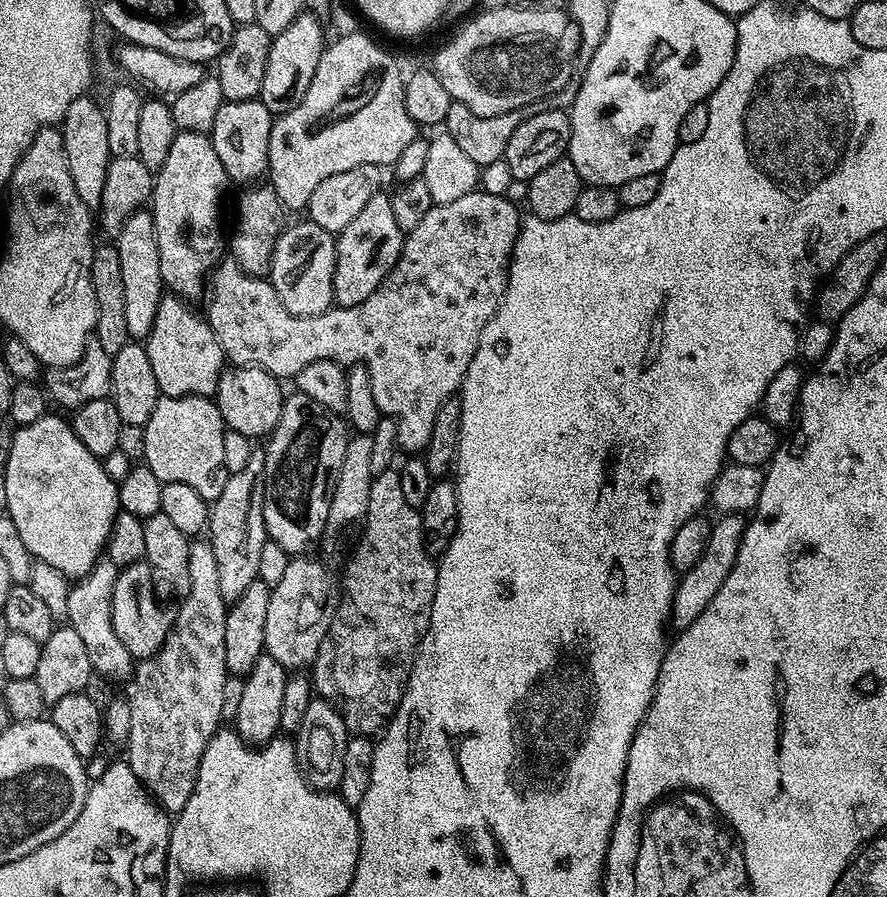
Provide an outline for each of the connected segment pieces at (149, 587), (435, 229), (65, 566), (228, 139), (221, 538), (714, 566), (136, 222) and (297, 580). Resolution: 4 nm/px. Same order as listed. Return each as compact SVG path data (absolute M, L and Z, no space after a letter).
M145 559L121 568L118 582L114 582L112 599L114 631L118 634L122 646L130 650L132 659L136 662L153 656L162 646L162 642L166 642L168 632L172 629L173 613L167 612L163 608L162 600L156 596L156 583L152 567Z
M483 190L465 194L462 198L457 198L455 202L433 204L430 214L426 214L426 218L422 218L422 222L418 222L418 226L414 226L414 230L405 235L404 249L398 258L398 262L392 267L390 274L386 274L382 286L378 286L378 290L374 290L374 294L370 294L370 298L366 298L366 302L358 302L358 306L346 306L345 308L333 306L327 312L313 316L290 314L281 306L278 290L274 290L271 279L251 276L240 269L235 260L231 258L221 259L210 276L210 288L211 292L213 288L213 292L212 297L210 297L211 292L207 297L207 300L209 299L208 312L206 311L208 325L210 330L214 330L214 338L218 338L227 363L238 368L261 368L277 378L285 378L284 376L294 378L302 370L302 366L319 360L332 360L336 364L345 366L364 365L364 368L370 374L370 390L374 394L374 402L378 402L378 410L387 419L394 422L397 445L401 449L405 448L405 453L408 454L423 453L424 448L430 442L430 430L434 430L434 418L438 418L438 406L442 406L442 402L446 402L446 398L459 393L460 386L464 383L466 370L476 353L482 330L490 322L490 318L494 318L504 293L508 290L508 266L512 259L516 239L520 233L522 219L522 212L519 212L519 210L518 204L509 200L506 195L499 196Z
M55 414L38 418L38 422L19 425L13 431L10 458L2 465L2 475L6 478L6 502L10 518L14 518L14 526L18 526L18 534L22 542L26 542L26 550L36 560L46 562L46 566L54 566L69 578L79 578L87 574L105 555L108 539L111 536L115 518L122 511L118 498L118 484L103 468L101 457L90 454L86 446L74 434L71 423Z
M259 98L246 102L225 100L218 114L214 114L211 130L212 145L226 170L229 181L248 186L259 181L268 170L268 151L270 150L270 130L274 113L266 110Z
M254 450L250 454L250 462L246 462L246 466L242 470L238 470L237 472L231 473L228 477L228 481L226 482L226 487L222 489L222 494L218 494L218 498L216 500L211 501L210 511L208 513L208 524L206 529L206 539L209 544L212 545L212 549L214 550L214 563L218 566L218 587L221 591L221 596L225 602L231 602L237 600L238 598L242 598L242 594L246 590L246 586L250 586L252 583L257 580L257 576L259 574L258 564L261 559L262 546L265 541L268 540L268 531L266 530L266 526L264 525L264 519L262 518L262 510L264 509L264 453L260 450Z
M724 514L719 517L710 530L710 542L706 542L706 550L692 568L683 573L677 581L675 597L672 599L672 615L670 622L678 630L688 628L694 619L710 604L714 595L722 588L723 582L729 577L734 562L738 558L738 550L744 537L745 517L740 514Z
M141 210L126 218L126 226L122 226L122 230L114 237L114 243L118 259L122 261L126 330L133 341L144 342L152 329L154 314L158 314L158 302L166 294L162 282L162 266L158 266L158 238L151 211Z
M301 554L295 558L289 559L286 570L283 572L283 577L279 580L277 585L271 587L272 593L270 594L270 603L266 610L266 638L264 639L264 650L267 656L274 658L278 662L282 662L282 666L289 670L304 670L309 667L315 661L318 650L322 646L322 642L326 638L326 634L330 630L332 625L332 616L336 612L336 606L338 603L338 592L332 589L332 576L319 564L316 560L311 560L311 555Z

